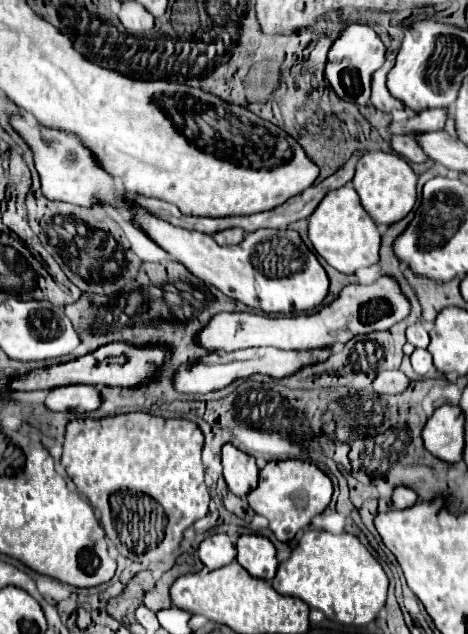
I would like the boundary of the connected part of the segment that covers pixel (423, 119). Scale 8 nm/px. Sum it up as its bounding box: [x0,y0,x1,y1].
[389,108,449,134]

